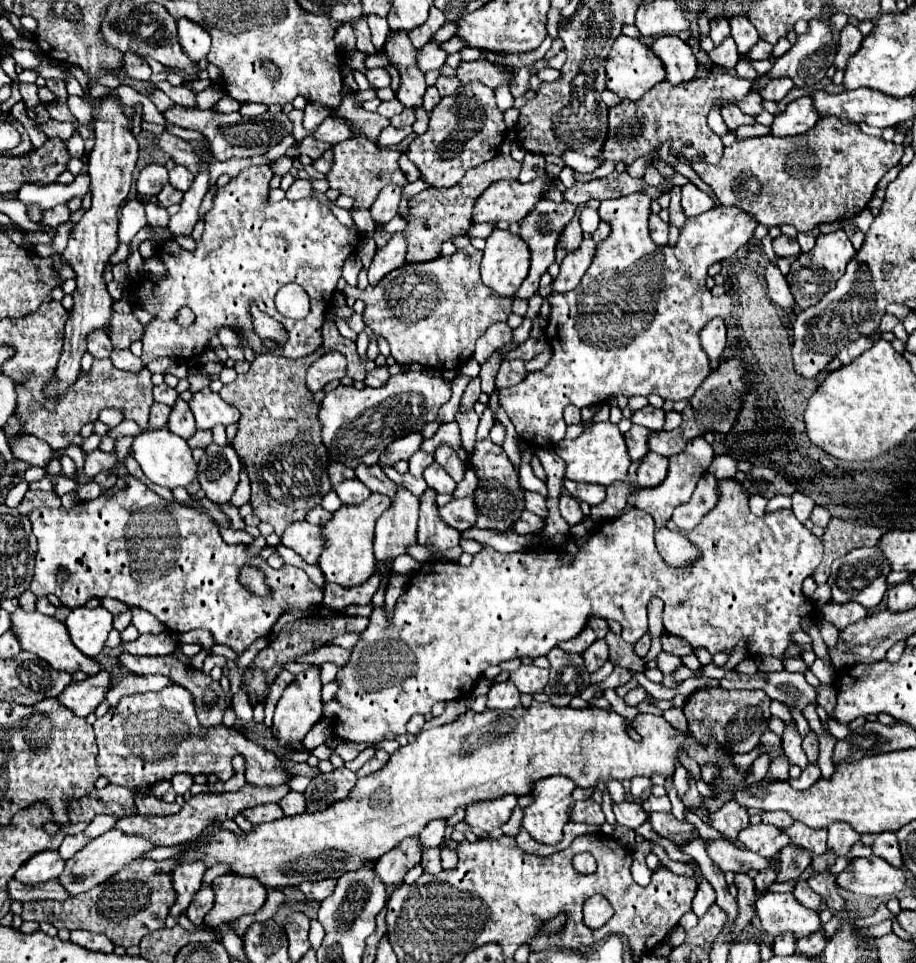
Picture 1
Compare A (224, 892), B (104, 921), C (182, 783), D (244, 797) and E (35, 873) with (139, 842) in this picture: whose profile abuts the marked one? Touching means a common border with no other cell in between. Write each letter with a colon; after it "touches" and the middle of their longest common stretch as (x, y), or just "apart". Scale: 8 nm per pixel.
A: apart
B: touches (101, 882)
C: apart
D: touches (137, 833)
E: touches (62, 869)

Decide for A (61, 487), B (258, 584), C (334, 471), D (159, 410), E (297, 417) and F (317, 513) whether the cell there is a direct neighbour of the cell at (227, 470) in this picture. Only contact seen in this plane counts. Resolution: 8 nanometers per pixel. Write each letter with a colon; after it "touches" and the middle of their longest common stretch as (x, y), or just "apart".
A: apart
B: apart
C: apart
D: apart
E: touches (237, 453)
F: apart

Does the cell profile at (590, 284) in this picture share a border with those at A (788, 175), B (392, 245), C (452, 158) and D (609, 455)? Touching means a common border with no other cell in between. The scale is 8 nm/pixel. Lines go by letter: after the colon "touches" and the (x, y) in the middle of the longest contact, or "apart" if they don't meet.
A: touches (740, 210)
B: apart
C: apart
D: touches (562, 439)

